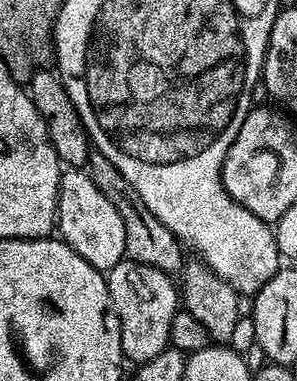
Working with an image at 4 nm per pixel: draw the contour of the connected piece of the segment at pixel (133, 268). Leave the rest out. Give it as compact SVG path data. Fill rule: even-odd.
M124 258L106 275L106 284L116 317L120 321L122 354L134 365L152 361L156 353L170 346L169 330L172 329L175 308L166 303L138 303L138 283L146 287L150 295L166 295L170 291L171 276L155 267L140 266L136 261Z

